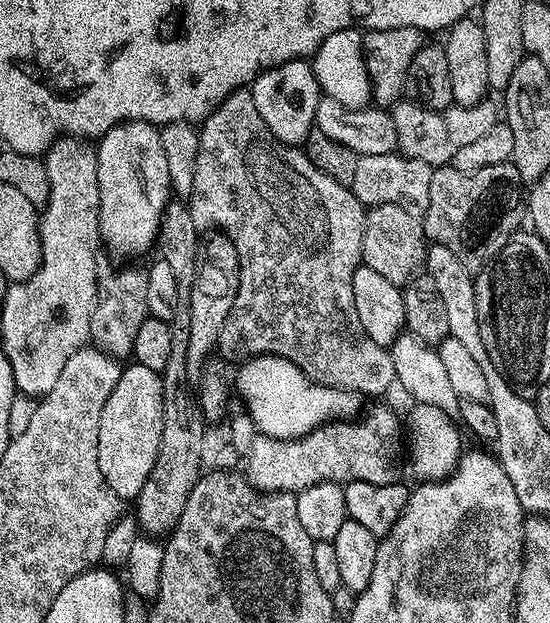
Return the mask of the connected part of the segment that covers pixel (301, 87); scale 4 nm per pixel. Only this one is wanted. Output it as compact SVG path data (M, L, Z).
M292 59L286 63L281 63L277 67L272 67L269 71L262 71L251 84L255 109L259 109L259 117L267 121L267 129L271 129L273 136L279 141L290 145L304 144L310 131L315 127L315 109L323 97L323 92L312 66L305 59Z

